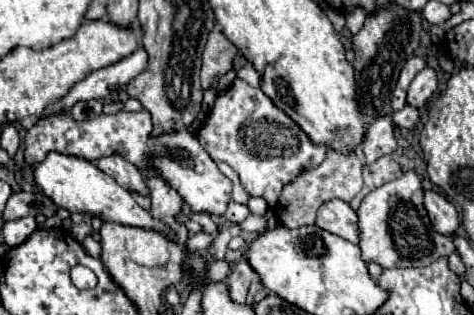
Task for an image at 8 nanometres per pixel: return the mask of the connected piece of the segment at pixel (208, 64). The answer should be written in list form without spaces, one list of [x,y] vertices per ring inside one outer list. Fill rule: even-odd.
[[[212,31],[208,35],[208,43],[202,53],[202,89],[212,89],[212,83],[218,75],[224,75],[232,69],[232,57],[238,53],[238,49],[224,37],[222,31]]]

